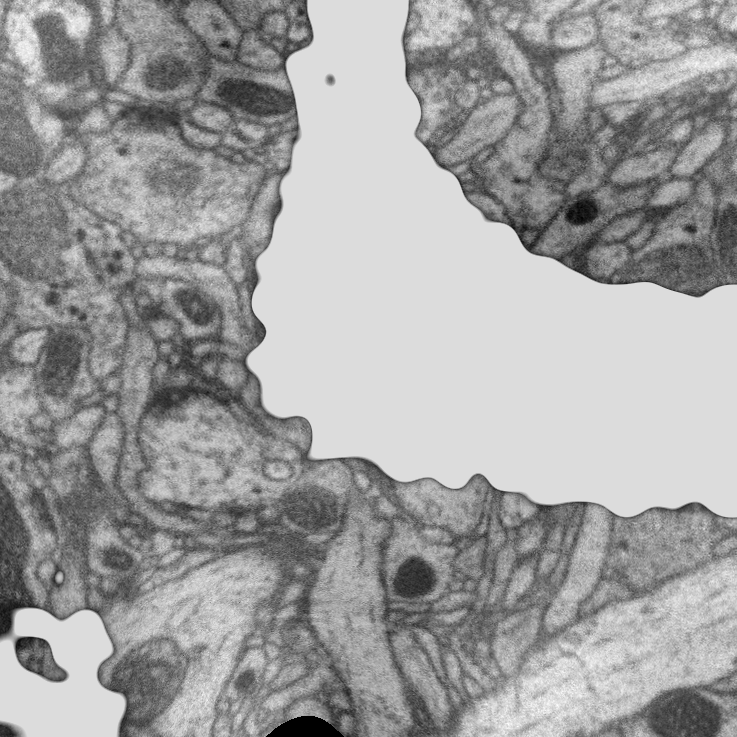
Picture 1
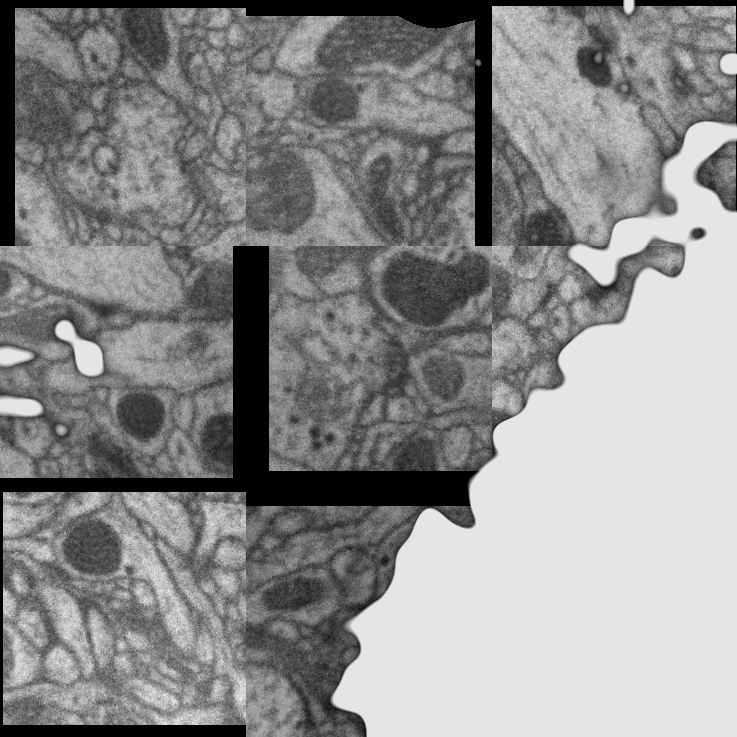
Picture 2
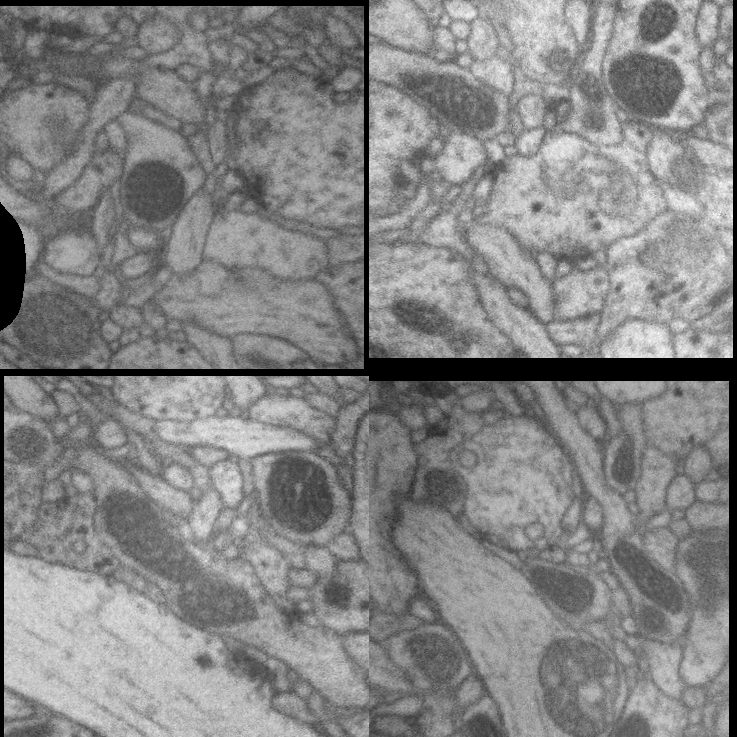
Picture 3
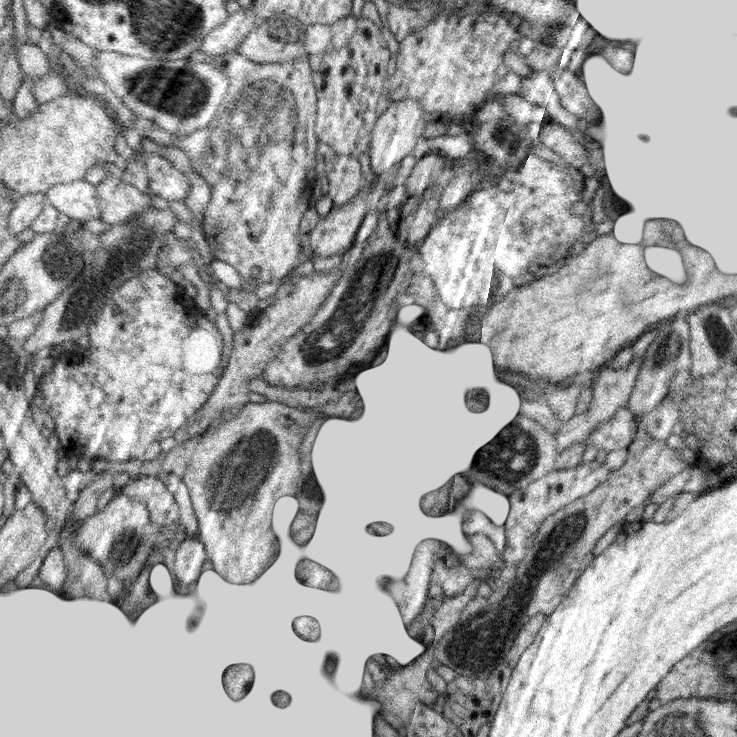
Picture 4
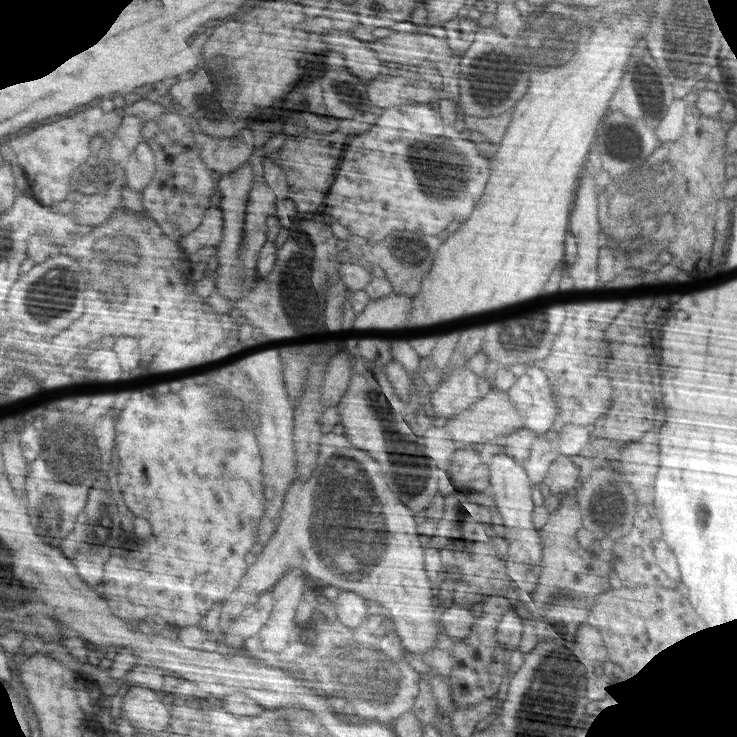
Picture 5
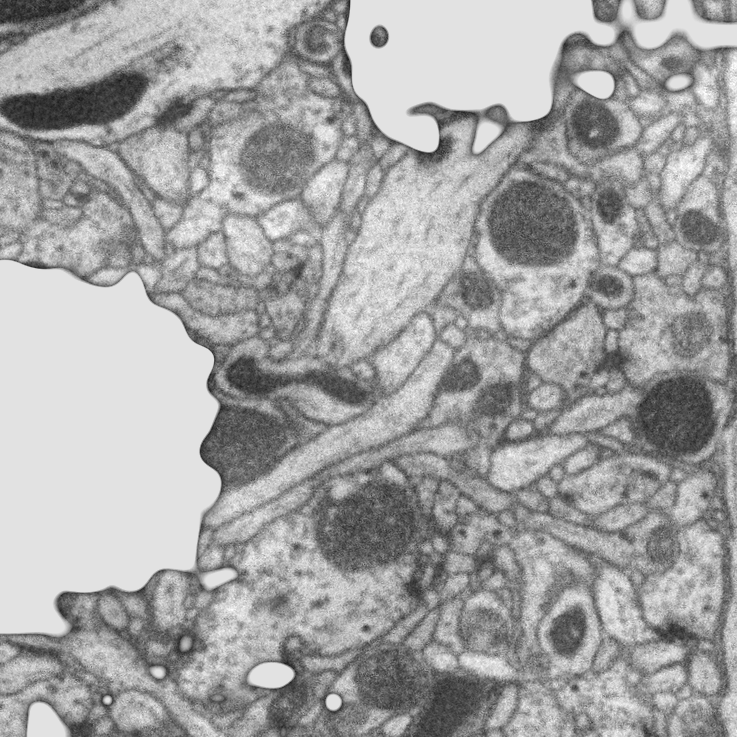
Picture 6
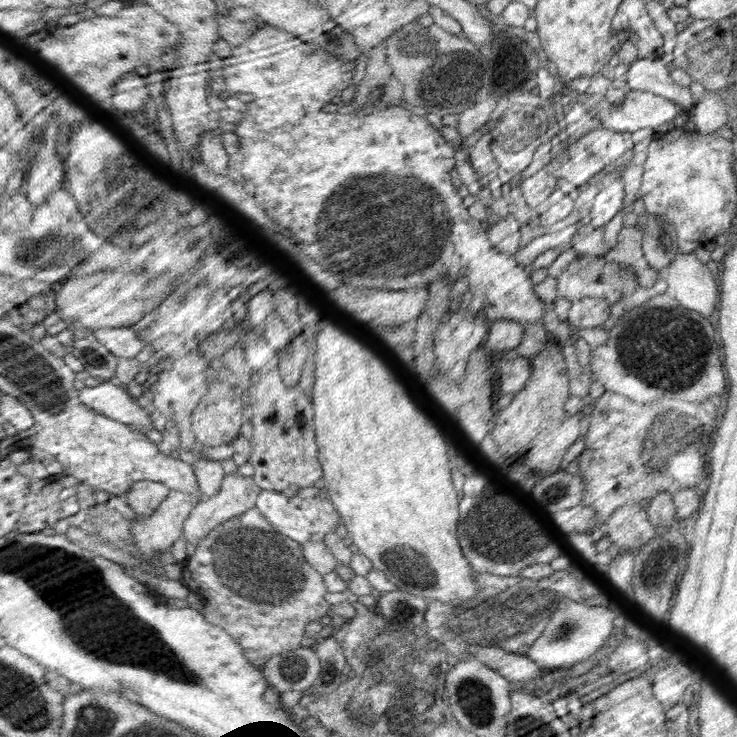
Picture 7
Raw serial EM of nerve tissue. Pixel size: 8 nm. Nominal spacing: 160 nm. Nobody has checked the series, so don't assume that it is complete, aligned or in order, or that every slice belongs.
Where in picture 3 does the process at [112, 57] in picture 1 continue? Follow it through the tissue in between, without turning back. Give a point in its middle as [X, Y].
[578, 15]

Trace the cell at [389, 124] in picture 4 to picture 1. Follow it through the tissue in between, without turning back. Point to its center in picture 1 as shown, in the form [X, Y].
[25, 349]

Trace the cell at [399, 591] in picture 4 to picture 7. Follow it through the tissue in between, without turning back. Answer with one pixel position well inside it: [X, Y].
[107, 399]

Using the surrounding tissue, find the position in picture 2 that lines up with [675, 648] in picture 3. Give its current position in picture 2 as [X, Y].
[308, 90]

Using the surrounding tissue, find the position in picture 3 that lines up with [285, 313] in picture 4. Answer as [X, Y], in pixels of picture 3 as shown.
[454, 268]

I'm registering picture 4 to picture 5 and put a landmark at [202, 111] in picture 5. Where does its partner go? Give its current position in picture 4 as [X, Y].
[404, 60]

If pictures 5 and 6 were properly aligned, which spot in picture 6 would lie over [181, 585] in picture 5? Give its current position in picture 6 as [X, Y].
[232, 622]

